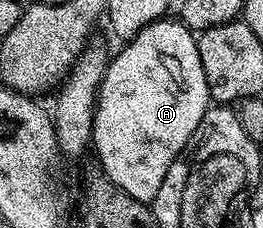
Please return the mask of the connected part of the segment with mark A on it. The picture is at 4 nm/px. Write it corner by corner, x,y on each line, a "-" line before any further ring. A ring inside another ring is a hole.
163,18
152,22
148,26
144,26
144,30
140,30
140,34
136,34
130,40
125,41
121,47
122,49
115,56
113,53
109,57
106,65
106,73
98,87
98,98
94,102
94,139
92,141
92,152
98,155
95,156
97,163
101,164
102,169
106,171
107,178
117,188
124,190
129,196
137,200
153,202
160,190
160,182
164,182
164,178
168,174
172,162
176,157
182,155
182,151
186,149
186,143
190,141
192,134
196,130
196,126
200,126
200,118
204,118
206,109
211,107
210,91
208,90
208,82
204,78
204,66
200,62
195,33
179,20

